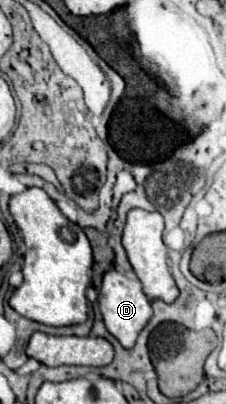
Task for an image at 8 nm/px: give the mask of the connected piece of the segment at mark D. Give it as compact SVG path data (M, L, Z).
M113 269L105 271L105 275L103 275L103 285L101 285L101 291L99 291L99 311L103 315L107 331L121 343L123 349L131 349L135 345L139 331L147 325L147 321L153 315L151 301L141 291L141 281L129 279L127 275L117 273Z

